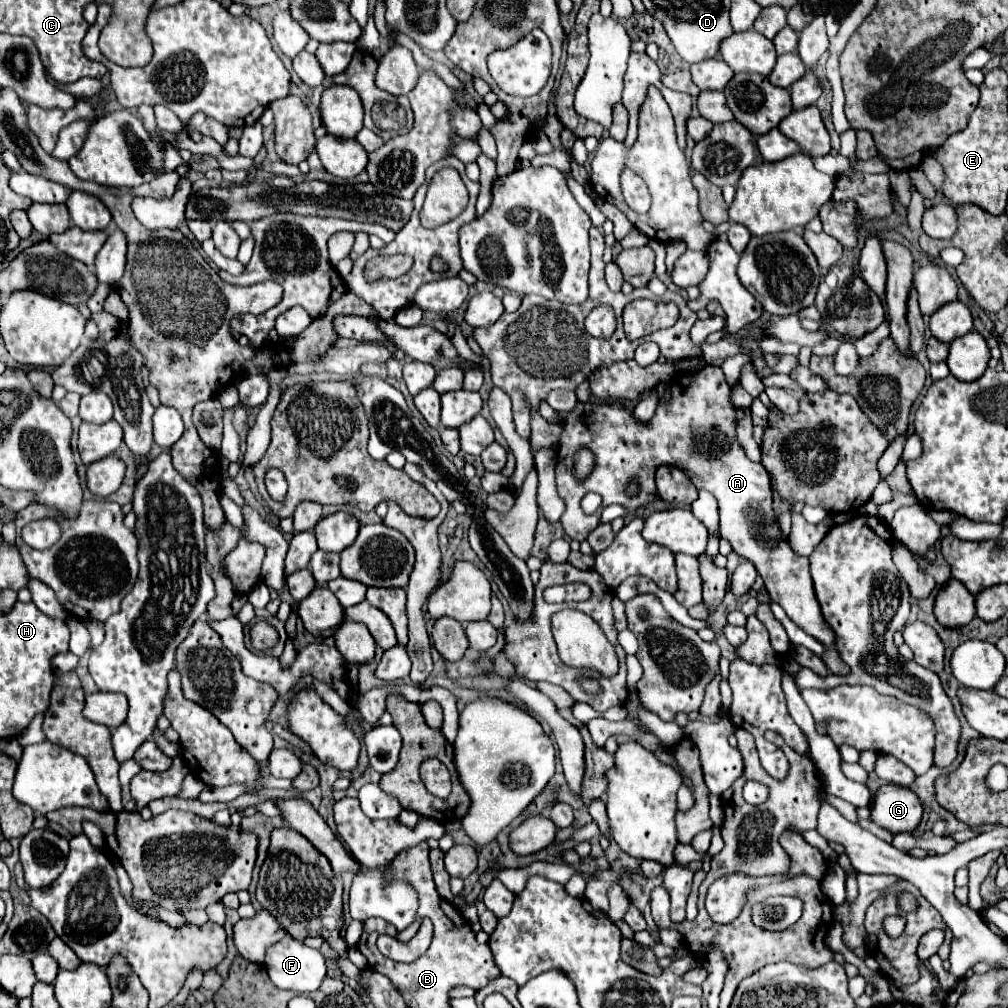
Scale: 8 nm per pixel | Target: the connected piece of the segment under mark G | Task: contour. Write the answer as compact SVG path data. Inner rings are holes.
M883 785L871 805L871 821L885 827L891 835L913 833L923 817L919 797L901 785Z

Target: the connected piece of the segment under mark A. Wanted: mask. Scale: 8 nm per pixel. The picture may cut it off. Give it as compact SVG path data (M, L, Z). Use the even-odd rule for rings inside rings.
M705 365L697 373L675 375L671 379L669 387L671 387L671 395L673 395L671 403L669 405L661 403L649 423L635 423L635 417L629 411L625 411L621 405L593 405L591 415L583 413L583 419L581 419L583 425L571 425L571 413L561 415L563 433L561 433L561 441L559 441L559 449L557 449L557 465L555 465L555 475L557 477L555 479L557 479L557 493L565 501L565 513L561 515L561 525L563 525L565 533L575 541L585 541L587 535L599 525L601 511L595 511L593 515L585 515L581 511L579 501L583 499L585 493L589 493L589 491L599 493L603 497L601 509L607 507L607 505L619 503L627 509L627 513L633 513L637 507L653 501L653 497L655 497L655 469L661 463L671 463L679 469L683 469L687 473L687 477L693 479L695 487L705 487L707 491L711 491L715 495L715 499L719 503L721 537L725 537L731 543L731 547L737 555L755 563L755 569L763 577L771 601L779 603L785 609L787 617L797 627L801 627L805 633L815 637L821 645L825 645L827 649L835 647L833 629L829 629L827 621L823 619L819 601L817 601L815 591L813 591L813 581L811 581L811 575L809 575L809 561L807 561L807 557L799 557L791 551L789 543L785 541L785 537L779 531L777 519L773 517L773 507L771 507L773 505L773 495L771 495L769 475L767 475L767 471L763 471L763 467L759 467L759 463L749 461L747 455L743 453L743 449L737 445L737 439L735 439L735 407L729 401L731 387L725 383L721 367ZM583 445L595 455L595 469L591 471L591 475L587 479L579 481L573 473L575 471L573 469L573 457ZM631 481L637 483L639 493L629 497L623 491L627 489L627 485Z

